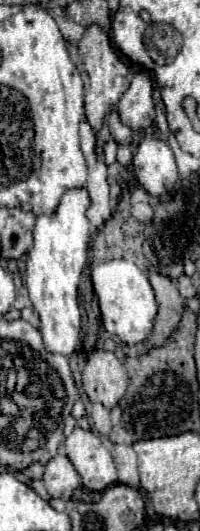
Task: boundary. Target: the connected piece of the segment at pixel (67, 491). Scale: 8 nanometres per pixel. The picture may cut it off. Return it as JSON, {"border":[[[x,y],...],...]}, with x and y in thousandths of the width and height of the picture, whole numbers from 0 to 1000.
{"border":[[[290,853],[220,887],[220,910],[240,921],[240,932],[260,940],[350,940],[370,921],[400,913],[400,898],[340,861],[320,853]]]}

